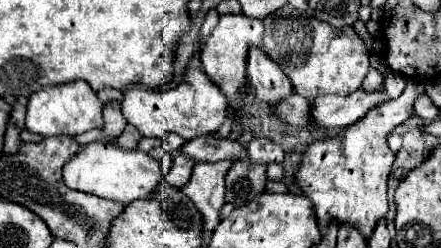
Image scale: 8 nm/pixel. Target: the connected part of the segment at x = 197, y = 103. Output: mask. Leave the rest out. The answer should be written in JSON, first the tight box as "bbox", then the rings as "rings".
{"bbox":[122,67,228,141],"rings":[[[188,67],[180,85],[174,89],[128,89],[122,101],[122,113],[130,125],[134,125],[144,137],[164,137],[164,133],[178,133],[186,141],[194,137],[206,137],[208,133],[220,129],[224,123],[228,99],[224,99],[220,87],[204,75],[202,69]]]}

